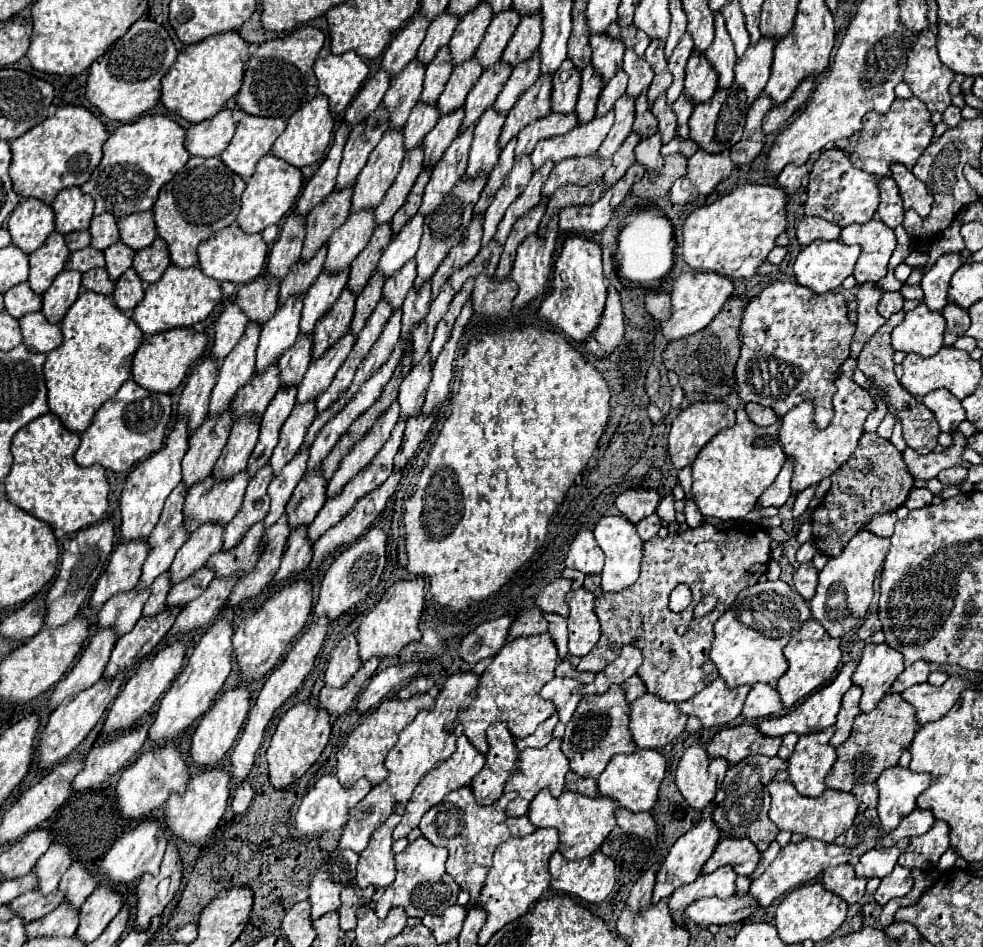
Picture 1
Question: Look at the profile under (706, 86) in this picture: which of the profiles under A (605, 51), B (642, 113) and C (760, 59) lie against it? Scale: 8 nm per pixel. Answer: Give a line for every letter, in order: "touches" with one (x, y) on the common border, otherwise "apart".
A: apart
B: apart
C: apart

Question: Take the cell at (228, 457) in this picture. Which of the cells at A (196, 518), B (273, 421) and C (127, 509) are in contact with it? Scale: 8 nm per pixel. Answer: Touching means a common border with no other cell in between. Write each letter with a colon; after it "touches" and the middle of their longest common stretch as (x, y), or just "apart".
A: touches (227, 479)
B: touches (254, 446)
C: apart

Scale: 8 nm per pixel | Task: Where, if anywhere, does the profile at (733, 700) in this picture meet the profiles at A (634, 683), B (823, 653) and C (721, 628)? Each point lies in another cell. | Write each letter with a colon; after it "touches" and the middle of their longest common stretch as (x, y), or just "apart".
A: apart
B: apart
C: touches (735, 687)

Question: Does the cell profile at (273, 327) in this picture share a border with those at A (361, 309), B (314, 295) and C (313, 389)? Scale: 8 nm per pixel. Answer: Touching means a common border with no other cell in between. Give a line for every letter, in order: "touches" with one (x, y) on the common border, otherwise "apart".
A: apart
B: touches (300, 316)
C: apart

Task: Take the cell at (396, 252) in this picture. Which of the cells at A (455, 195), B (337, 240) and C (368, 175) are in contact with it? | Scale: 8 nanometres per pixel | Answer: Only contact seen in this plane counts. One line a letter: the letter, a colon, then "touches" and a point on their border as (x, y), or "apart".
A: touches (420, 238)
B: apart
C: apart

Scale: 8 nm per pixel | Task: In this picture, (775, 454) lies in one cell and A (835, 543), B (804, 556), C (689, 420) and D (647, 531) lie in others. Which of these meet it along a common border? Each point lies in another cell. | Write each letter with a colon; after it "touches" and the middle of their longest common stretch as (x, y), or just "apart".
A: apart
B: apart
C: touches (714, 436)
D: apart

